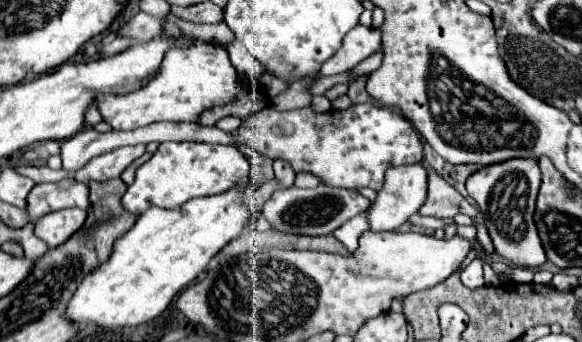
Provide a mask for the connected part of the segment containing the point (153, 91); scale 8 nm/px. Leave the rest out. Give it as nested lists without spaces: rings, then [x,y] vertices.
[[[194,44],[190,48],[172,48],[164,56],[160,72],[144,88],[112,98],[106,94],[96,102],[100,114],[114,130],[134,130],[138,126],[148,126],[160,120],[174,122],[200,122],[216,124],[224,116],[246,118],[268,106],[267,94],[252,86],[241,88],[234,68],[230,64],[228,52],[218,44]]]

